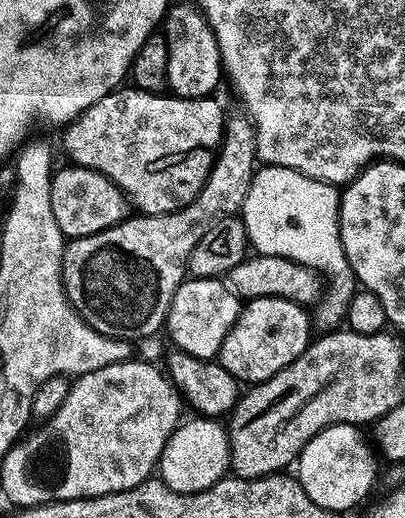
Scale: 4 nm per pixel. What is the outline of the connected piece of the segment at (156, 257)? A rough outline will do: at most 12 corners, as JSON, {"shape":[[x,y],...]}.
{"shape":[[226,117],[213,171],[174,214],[66,241],[70,304],[106,338],[166,325],[195,244],[240,215],[258,165]]}

